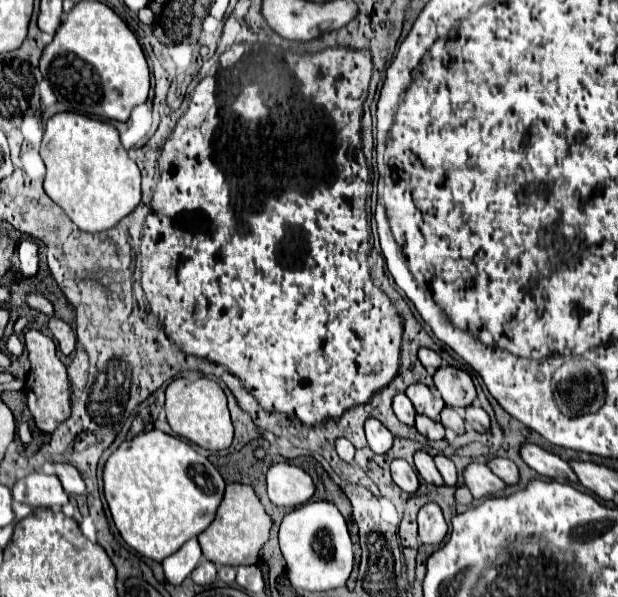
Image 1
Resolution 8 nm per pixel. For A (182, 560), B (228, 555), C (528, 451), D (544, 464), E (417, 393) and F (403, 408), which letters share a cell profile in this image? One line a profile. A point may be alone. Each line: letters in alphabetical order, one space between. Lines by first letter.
A
B
C D
E
F

